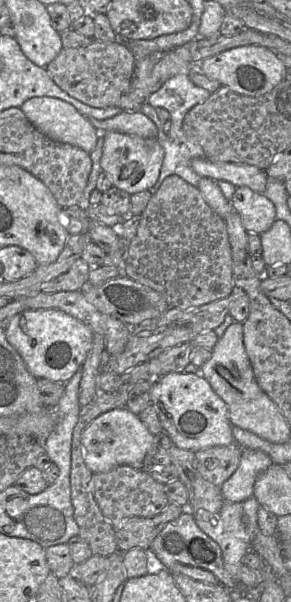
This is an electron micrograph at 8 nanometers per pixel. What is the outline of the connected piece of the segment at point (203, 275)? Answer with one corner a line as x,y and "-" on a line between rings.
177,175
168,176
152,195
144,211
136,236
127,243
122,272
124,276
161,293
170,307
191,308
229,296
235,285
232,254
224,219
206,203
197,187

